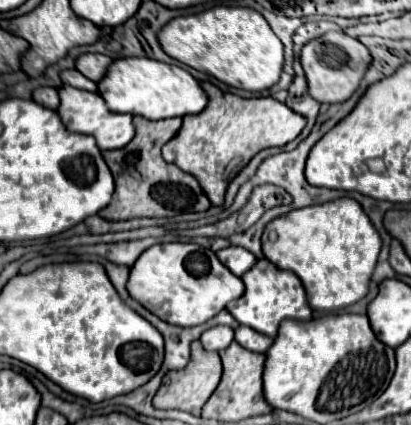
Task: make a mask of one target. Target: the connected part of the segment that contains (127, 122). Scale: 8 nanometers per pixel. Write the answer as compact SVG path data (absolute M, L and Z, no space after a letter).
M62 87L60 89L58 115L60 115L60 119L62 119L62 123L66 125L68 131L92 135L102 151L122 149L134 139L134 119L132 119L132 115L128 115L128 113L122 115L122 113L108 111L104 99L98 93L90 93L90 91L82 91L82 89L74 89L74 87Z

